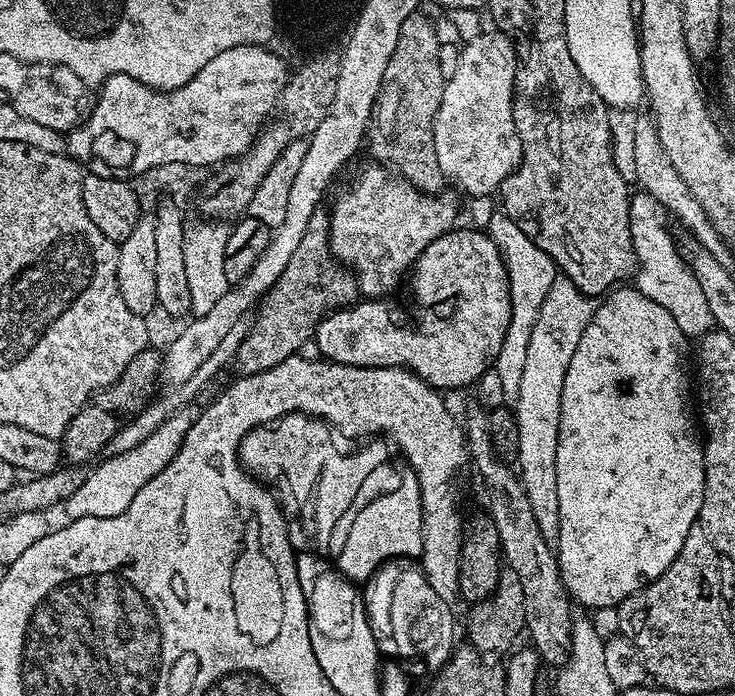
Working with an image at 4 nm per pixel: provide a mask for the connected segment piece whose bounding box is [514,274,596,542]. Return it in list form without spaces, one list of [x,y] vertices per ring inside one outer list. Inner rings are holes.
[[[557,274],[530,337],[526,366],[523,367],[518,400],[514,407],[518,422],[518,458],[515,463],[518,465],[520,485],[526,490],[526,498],[530,498],[530,510],[534,510],[538,530],[549,542],[555,541],[560,534],[556,465],[560,395],[566,370],[570,370],[570,358],[574,358],[574,350],[578,350],[578,338],[582,338],[582,330],[586,330],[594,313],[596,304],[580,293],[568,276]]]

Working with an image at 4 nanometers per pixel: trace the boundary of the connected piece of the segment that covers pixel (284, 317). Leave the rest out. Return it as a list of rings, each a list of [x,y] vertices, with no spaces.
[[[317,210],[306,226],[306,234],[298,242],[282,278],[274,282],[258,307],[255,309],[256,321],[251,321],[248,333],[238,346],[234,355],[234,365],[240,376],[249,376],[270,370],[286,358],[297,355],[304,343],[316,335],[316,328],[331,312],[339,308],[351,308],[361,299],[360,284],[351,268],[340,263],[330,246],[328,229],[329,213]]]

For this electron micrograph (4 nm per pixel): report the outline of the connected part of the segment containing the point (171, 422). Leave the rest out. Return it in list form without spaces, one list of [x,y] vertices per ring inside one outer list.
[[[188,406],[180,408],[164,420],[142,444],[138,444],[128,452],[105,457],[102,464],[95,469],[92,468],[84,484],[64,502],[70,520],[86,517],[112,518],[122,514],[123,510],[130,506],[138,491],[142,490],[142,486],[161,473],[173,460],[174,454],[177,453],[195,420],[196,414],[192,410]]]

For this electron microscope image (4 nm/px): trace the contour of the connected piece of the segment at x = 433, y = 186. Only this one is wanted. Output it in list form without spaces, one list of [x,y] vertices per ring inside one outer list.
[[[423,14],[406,18],[398,32],[398,46],[390,54],[382,86],[368,123],[366,152],[377,164],[402,177],[422,192],[445,191],[444,172],[434,154],[434,118],[442,106],[446,68],[440,65],[440,36]]]

